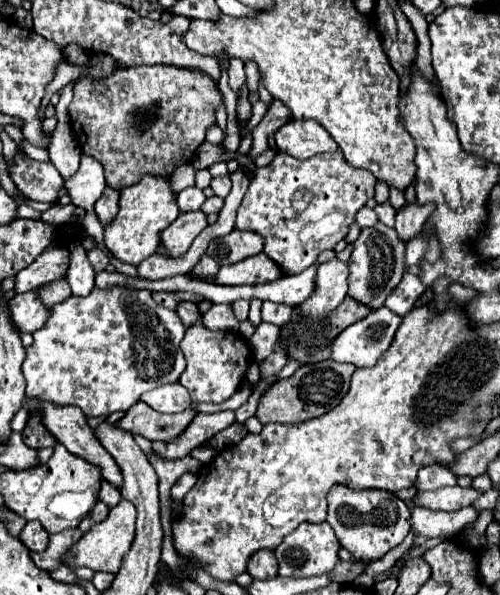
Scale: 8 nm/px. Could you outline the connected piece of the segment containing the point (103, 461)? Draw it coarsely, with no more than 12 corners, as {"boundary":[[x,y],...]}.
{"boundary":[[27,399],[73,455],[121,487],[121,471],[75,405]]}

